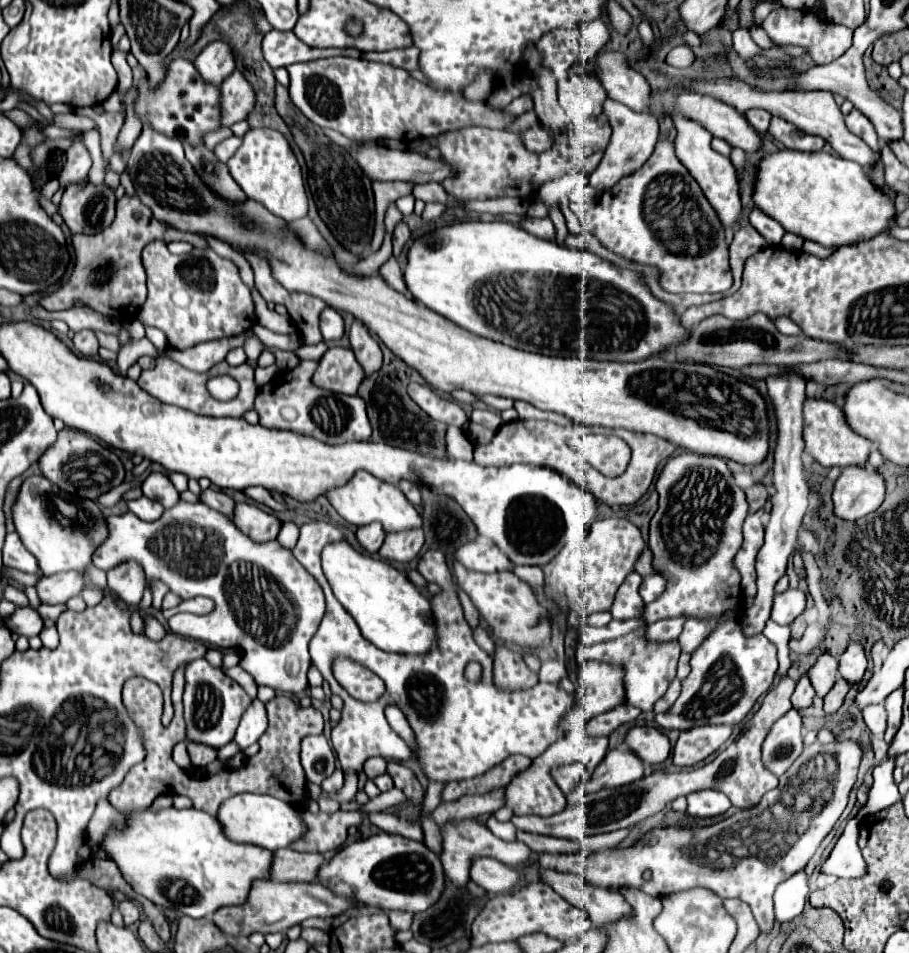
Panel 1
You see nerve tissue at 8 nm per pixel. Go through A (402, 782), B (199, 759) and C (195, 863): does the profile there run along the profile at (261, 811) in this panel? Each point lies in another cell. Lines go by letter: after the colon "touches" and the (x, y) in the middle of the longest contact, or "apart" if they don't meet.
A: apart
B: apart
C: touches (239, 842)

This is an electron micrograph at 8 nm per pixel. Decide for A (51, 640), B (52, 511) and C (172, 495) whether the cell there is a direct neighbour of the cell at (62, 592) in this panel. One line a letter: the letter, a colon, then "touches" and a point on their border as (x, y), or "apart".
A: apart
B: touches (65, 571)
C: apart

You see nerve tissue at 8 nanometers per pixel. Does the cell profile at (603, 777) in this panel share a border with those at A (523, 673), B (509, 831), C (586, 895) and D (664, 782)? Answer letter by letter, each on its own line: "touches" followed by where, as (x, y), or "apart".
A: apart
B: apart
C: apart
D: touches (630, 782)

